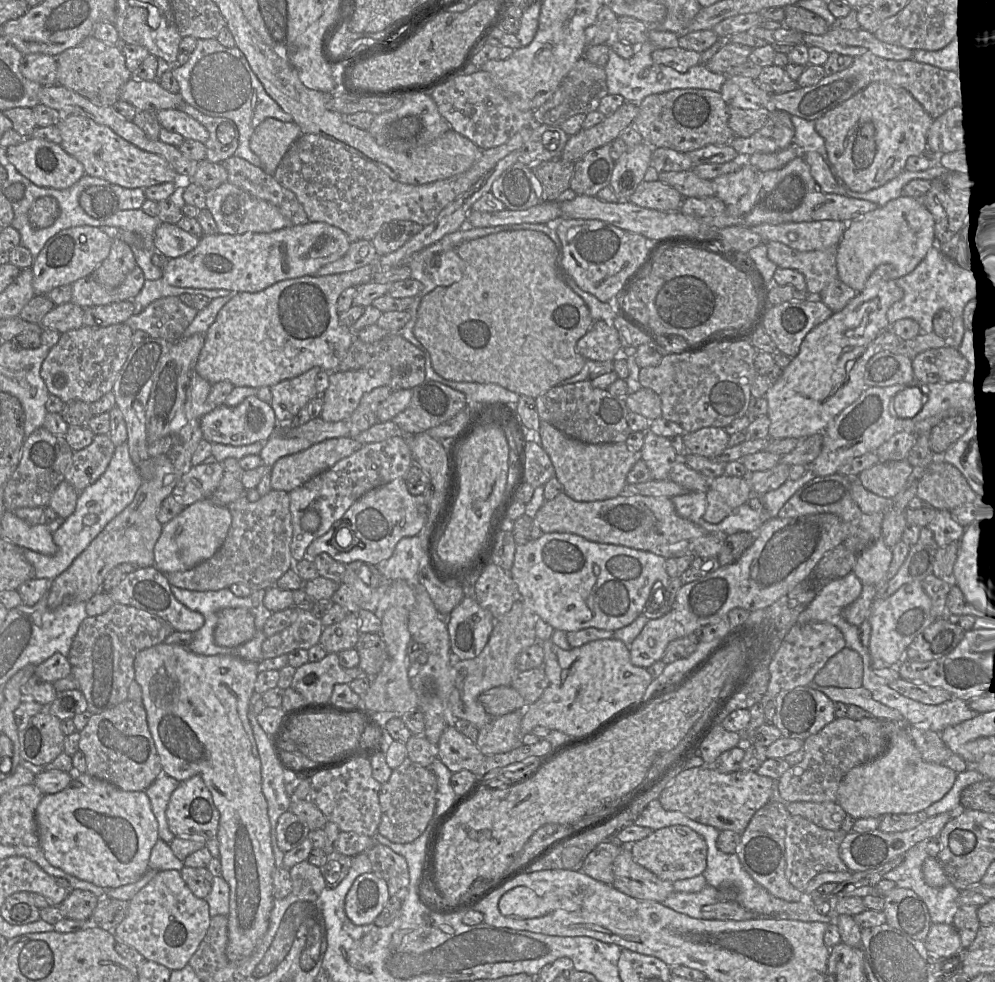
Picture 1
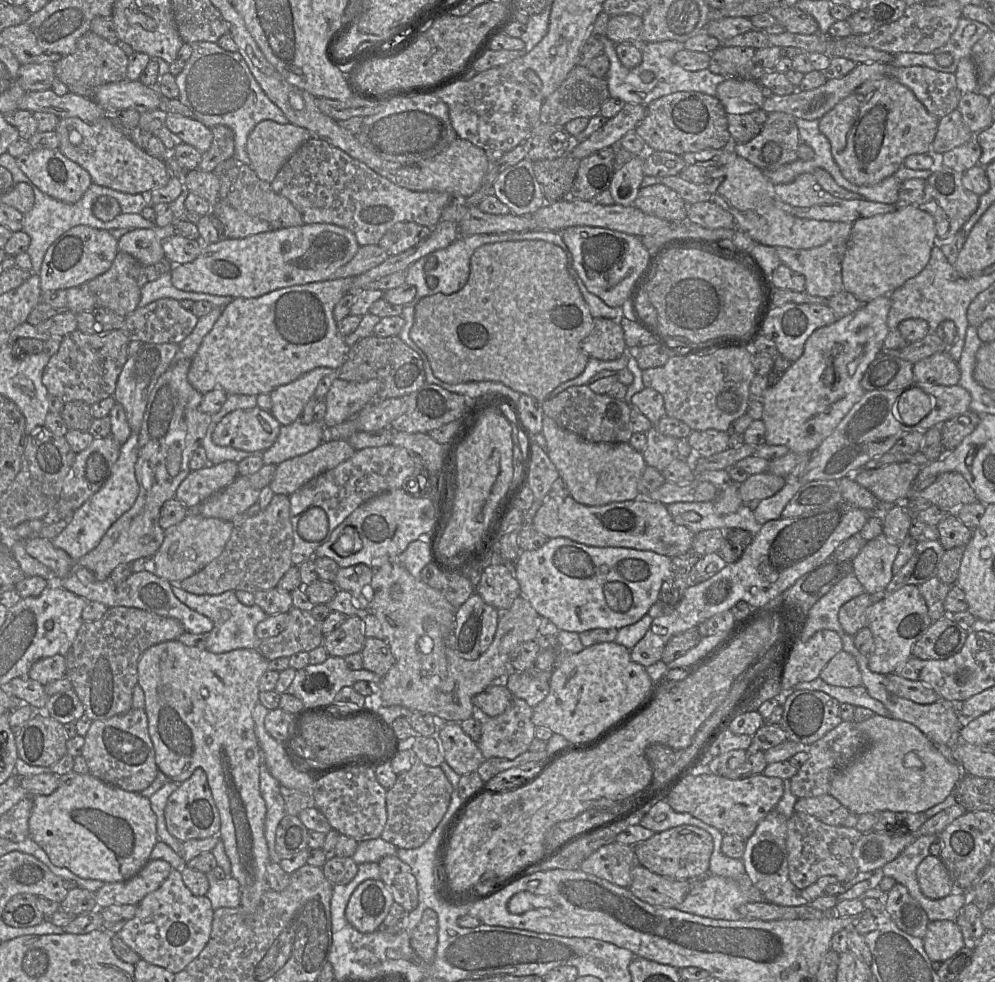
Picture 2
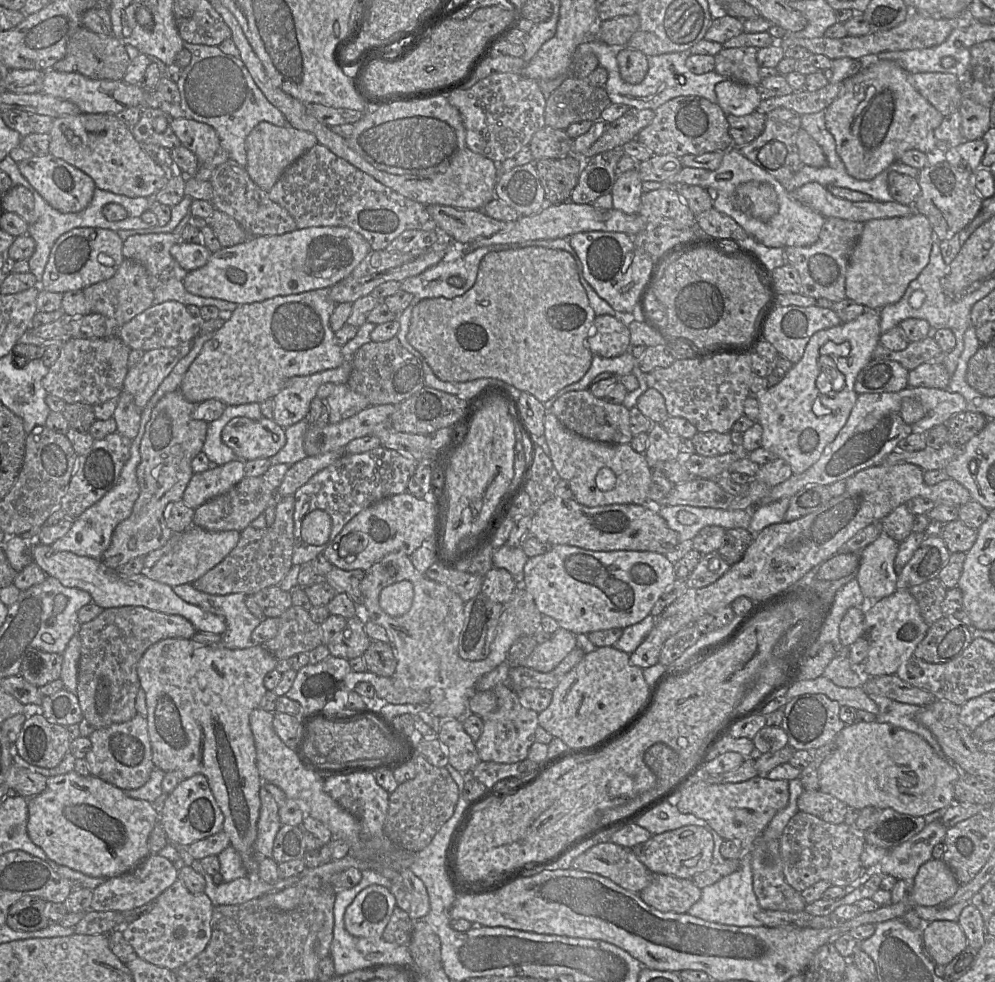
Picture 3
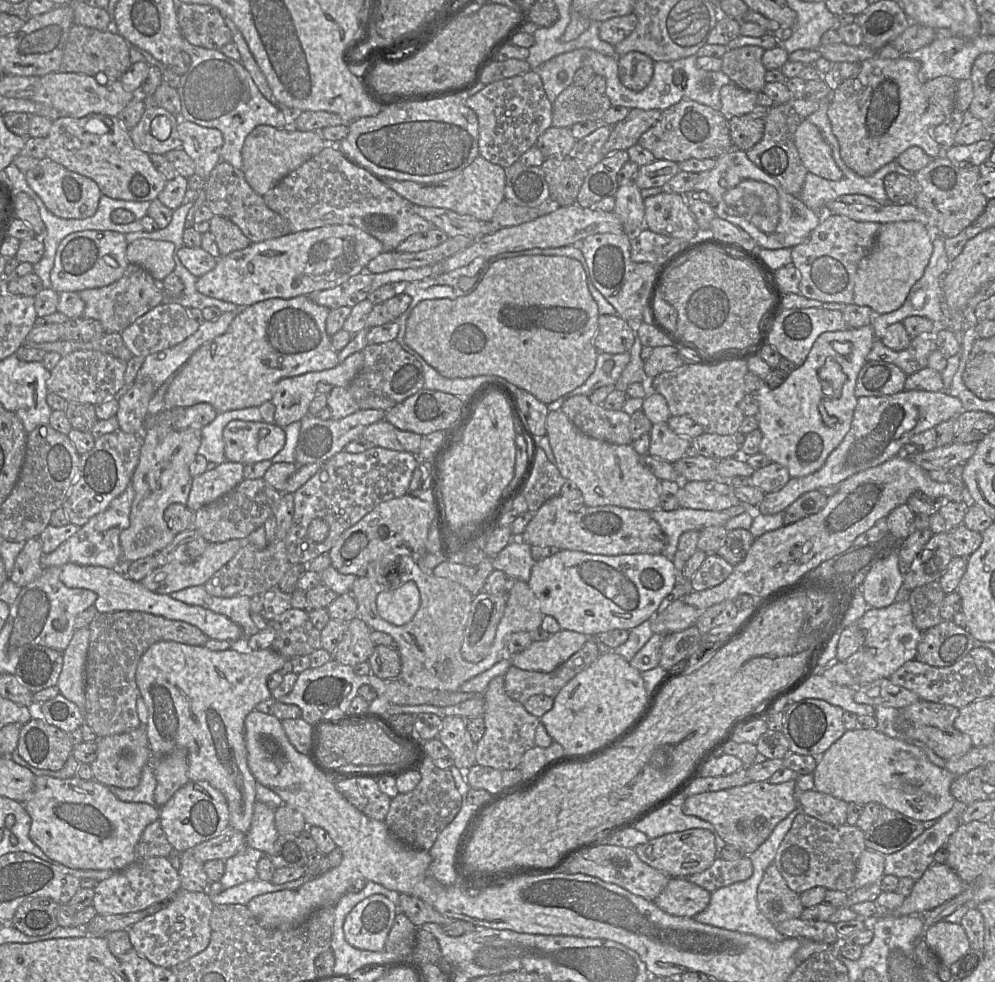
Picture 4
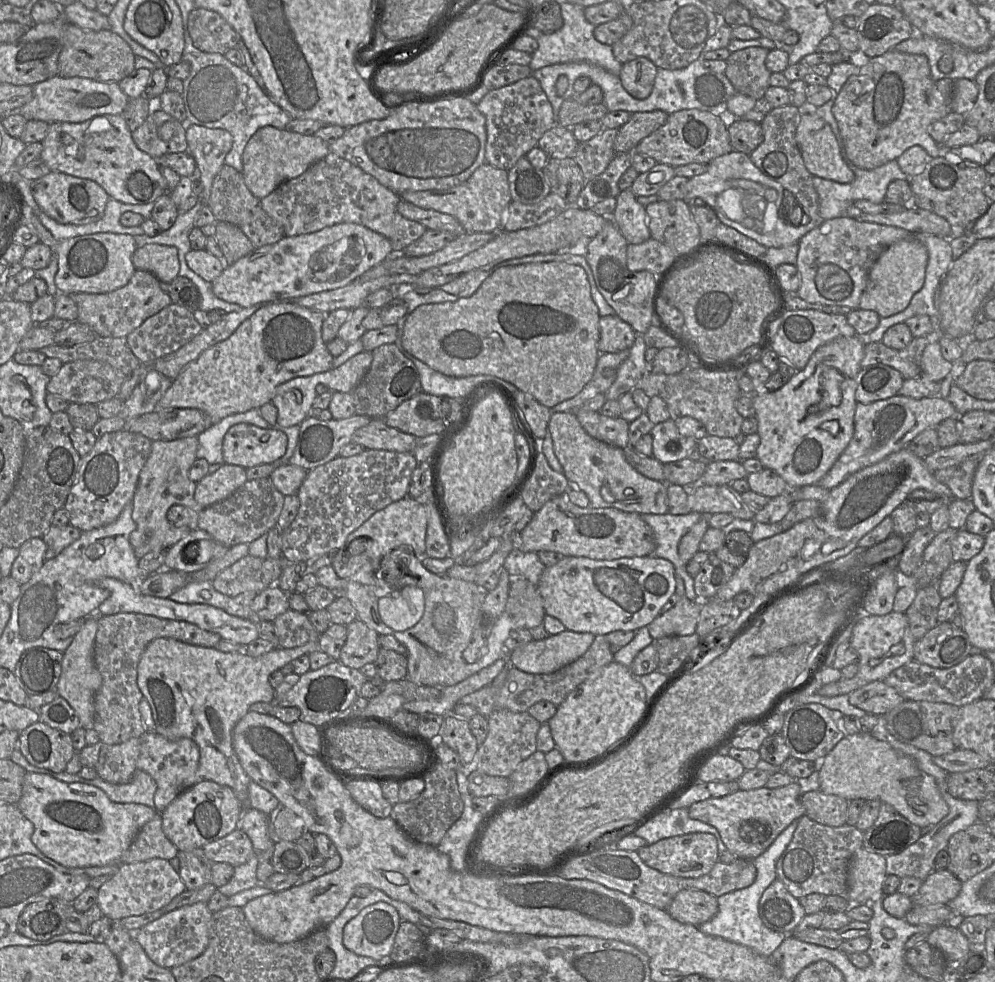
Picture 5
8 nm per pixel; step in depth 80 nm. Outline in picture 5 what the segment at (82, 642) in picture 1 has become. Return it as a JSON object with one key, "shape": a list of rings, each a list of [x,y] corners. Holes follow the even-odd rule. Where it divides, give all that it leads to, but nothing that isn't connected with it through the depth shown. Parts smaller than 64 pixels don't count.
{"shape":[[[142,613],[96,615],[98,629],[94,641],[94,663],[101,674],[102,684],[94,695],[93,729],[107,746],[140,738],[146,728],[139,710],[143,695],[137,684],[137,667],[147,645],[158,638],[170,638],[186,644],[215,648],[221,637],[195,624],[158,618]]]}

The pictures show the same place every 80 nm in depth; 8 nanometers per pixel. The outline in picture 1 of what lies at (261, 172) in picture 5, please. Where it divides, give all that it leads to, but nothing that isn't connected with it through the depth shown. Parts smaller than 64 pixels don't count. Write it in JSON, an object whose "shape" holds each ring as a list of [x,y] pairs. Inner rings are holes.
{"shape":[[[266,118],[254,130],[250,149],[259,157],[262,170],[274,176],[282,158],[301,135],[300,127],[294,122]]]}

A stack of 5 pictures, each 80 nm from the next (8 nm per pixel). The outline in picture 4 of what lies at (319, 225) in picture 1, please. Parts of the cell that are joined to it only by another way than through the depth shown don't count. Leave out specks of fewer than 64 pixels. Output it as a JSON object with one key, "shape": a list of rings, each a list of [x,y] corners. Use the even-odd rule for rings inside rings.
{"shape":[[[348,224],[328,225],[251,243],[243,250],[220,256],[215,268],[197,279],[196,288],[208,297],[239,306],[249,306],[270,298],[291,299],[342,284],[350,277],[366,271],[367,264],[381,252],[383,252],[382,243],[356,226]]]}

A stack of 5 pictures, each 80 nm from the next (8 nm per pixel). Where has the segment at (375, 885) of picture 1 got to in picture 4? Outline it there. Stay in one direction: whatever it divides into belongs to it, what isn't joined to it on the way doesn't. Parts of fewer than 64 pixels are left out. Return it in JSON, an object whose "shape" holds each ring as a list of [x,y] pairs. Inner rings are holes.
{"shape":[[[381,894],[363,899],[344,920],[345,940],[360,950],[384,950],[397,913],[397,905]]]}

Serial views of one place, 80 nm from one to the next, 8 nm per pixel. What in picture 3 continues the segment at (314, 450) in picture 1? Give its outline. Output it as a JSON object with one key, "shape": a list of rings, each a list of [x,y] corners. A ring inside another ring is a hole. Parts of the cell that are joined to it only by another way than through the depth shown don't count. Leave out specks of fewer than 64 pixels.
{"shape":[[[345,449],[333,450],[317,456],[307,456],[290,465],[280,486],[276,489],[277,497],[293,495],[301,486],[322,469],[333,464],[346,453]]]}

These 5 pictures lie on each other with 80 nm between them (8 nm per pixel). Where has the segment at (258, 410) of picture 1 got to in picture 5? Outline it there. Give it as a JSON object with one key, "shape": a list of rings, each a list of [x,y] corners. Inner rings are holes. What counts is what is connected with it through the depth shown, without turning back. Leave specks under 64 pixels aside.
{"shape":[[[238,423],[230,427],[224,436],[223,460],[226,464],[245,469],[273,463],[285,454],[287,444],[287,436],[280,429]]]}

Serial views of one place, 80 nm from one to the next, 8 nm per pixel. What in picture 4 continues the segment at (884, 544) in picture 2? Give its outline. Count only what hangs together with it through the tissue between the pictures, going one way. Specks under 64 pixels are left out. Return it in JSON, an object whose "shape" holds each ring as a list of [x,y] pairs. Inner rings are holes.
{"shape":[[[891,549],[871,563],[861,591],[870,607],[884,608],[895,602],[902,583],[903,575],[898,568],[898,549]]]}

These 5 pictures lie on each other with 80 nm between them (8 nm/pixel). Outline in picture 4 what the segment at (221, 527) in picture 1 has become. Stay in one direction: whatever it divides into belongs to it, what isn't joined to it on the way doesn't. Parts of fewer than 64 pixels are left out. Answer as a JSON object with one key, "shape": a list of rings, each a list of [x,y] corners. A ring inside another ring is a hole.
{"shape":[[[247,538],[209,543],[203,554],[194,561],[158,566],[140,582],[157,594],[170,594],[190,586],[204,585],[245,543]]]}

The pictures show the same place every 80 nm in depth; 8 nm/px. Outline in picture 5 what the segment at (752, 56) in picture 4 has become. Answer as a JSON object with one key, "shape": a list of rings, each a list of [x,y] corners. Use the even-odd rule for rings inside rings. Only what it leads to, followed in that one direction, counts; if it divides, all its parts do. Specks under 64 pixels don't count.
{"shape":[[[749,47],[730,53],[726,61],[725,75],[737,93],[761,99],[770,85],[771,72],[765,65],[770,50]]]}

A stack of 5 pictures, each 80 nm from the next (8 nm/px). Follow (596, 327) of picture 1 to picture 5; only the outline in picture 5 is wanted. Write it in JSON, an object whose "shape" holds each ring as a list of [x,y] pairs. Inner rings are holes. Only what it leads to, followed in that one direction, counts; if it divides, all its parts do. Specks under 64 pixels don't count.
{"shape":[[[618,315],[600,316],[599,325],[599,355],[601,353],[620,352],[633,346],[636,331]]]}

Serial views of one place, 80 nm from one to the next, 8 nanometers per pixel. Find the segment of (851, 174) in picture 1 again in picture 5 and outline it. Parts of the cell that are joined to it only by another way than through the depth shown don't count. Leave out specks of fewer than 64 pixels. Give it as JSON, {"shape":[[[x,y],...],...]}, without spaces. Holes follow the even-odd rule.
{"shape":[[[891,49],[870,59],[859,57],[858,74],[852,75],[836,95],[832,113],[852,163],[865,170],[896,160],[908,148],[921,146],[934,159],[943,148],[930,135],[930,127],[952,111],[938,90],[924,55]]]}

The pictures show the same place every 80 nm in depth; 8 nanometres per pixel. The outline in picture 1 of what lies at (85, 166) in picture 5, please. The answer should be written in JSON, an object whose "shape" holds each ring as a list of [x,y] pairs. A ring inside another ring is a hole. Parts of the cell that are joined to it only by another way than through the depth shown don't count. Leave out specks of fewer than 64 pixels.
{"shape":[[[62,116],[57,124],[61,135],[61,147],[80,162],[85,173],[123,188],[134,189],[174,182],[177,173],[159,155],[146,152],[126,141],[110,128],[97,124],[84,116]]]}

